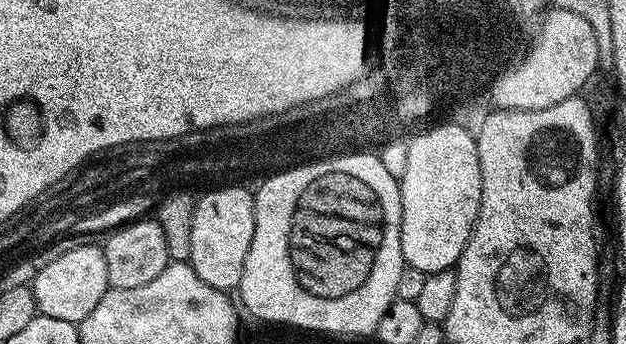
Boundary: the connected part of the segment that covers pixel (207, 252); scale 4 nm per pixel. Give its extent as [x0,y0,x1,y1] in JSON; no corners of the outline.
[188,186,257,290]

